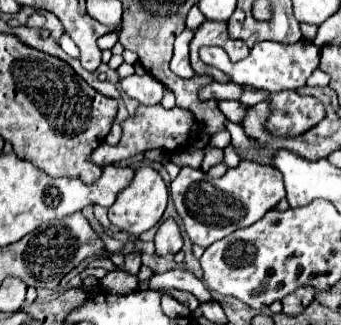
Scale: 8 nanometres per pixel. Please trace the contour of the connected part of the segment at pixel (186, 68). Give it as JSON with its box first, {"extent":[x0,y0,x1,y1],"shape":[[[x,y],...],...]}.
{"extent":[170,28,194,78],"shape":[[[186,28],[174,42],[174,56],[172,56],[172,62],[170,62],[170,70],[182,78],[192,78],[194,72],[192,72],[192,66],[190,66],[190,56],[188,56],[188,44],[194,36],[194,30]]]}

